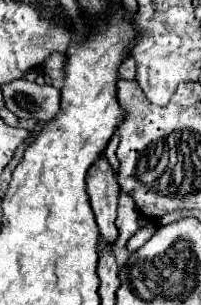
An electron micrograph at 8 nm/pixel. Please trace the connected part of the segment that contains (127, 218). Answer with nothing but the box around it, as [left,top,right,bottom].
[114,195,140,249]

